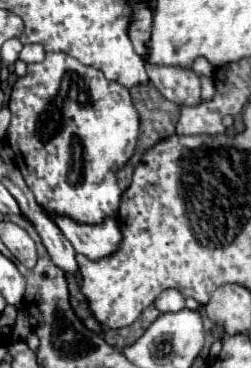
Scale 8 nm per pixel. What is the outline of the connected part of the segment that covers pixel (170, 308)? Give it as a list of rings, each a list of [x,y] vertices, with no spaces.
[[[179,294],[179,298],[163,298],[163,300],[157,300],[157,310],[159,312],[179,312],[179,308],[185,308],[185,298]]]

